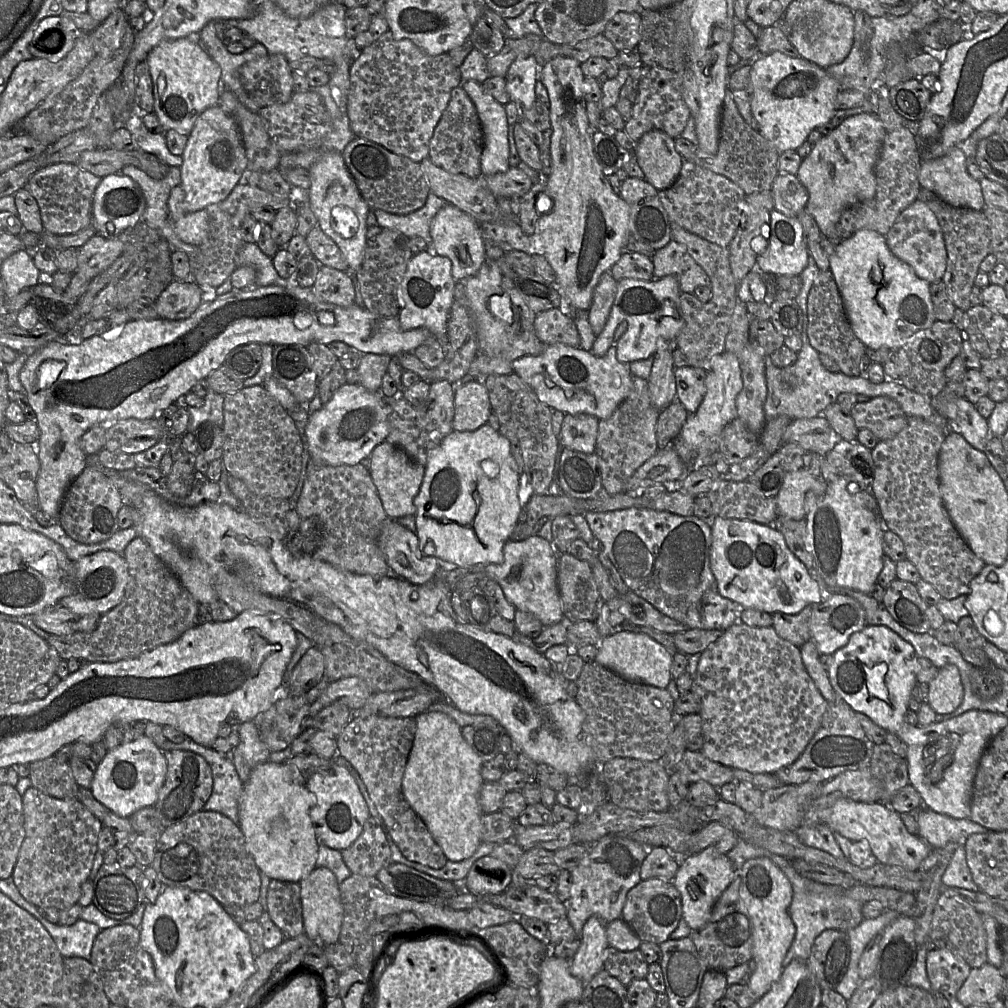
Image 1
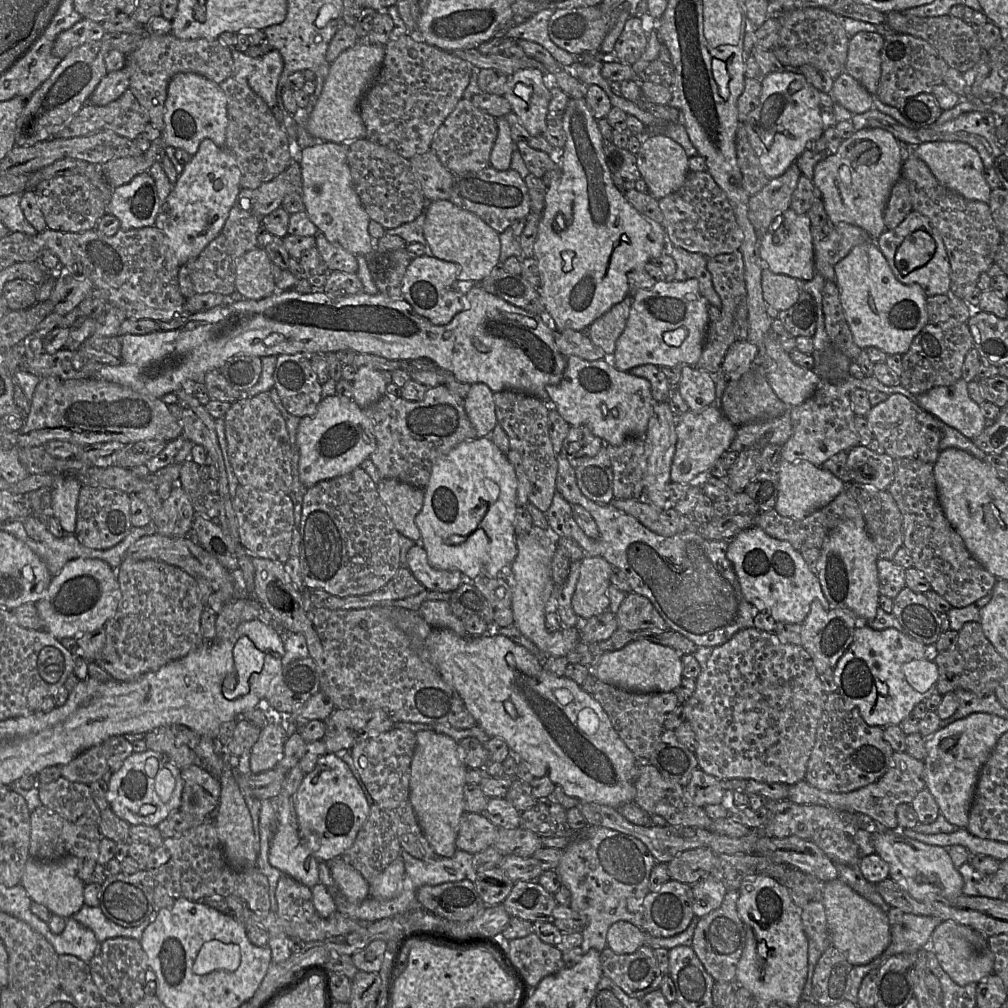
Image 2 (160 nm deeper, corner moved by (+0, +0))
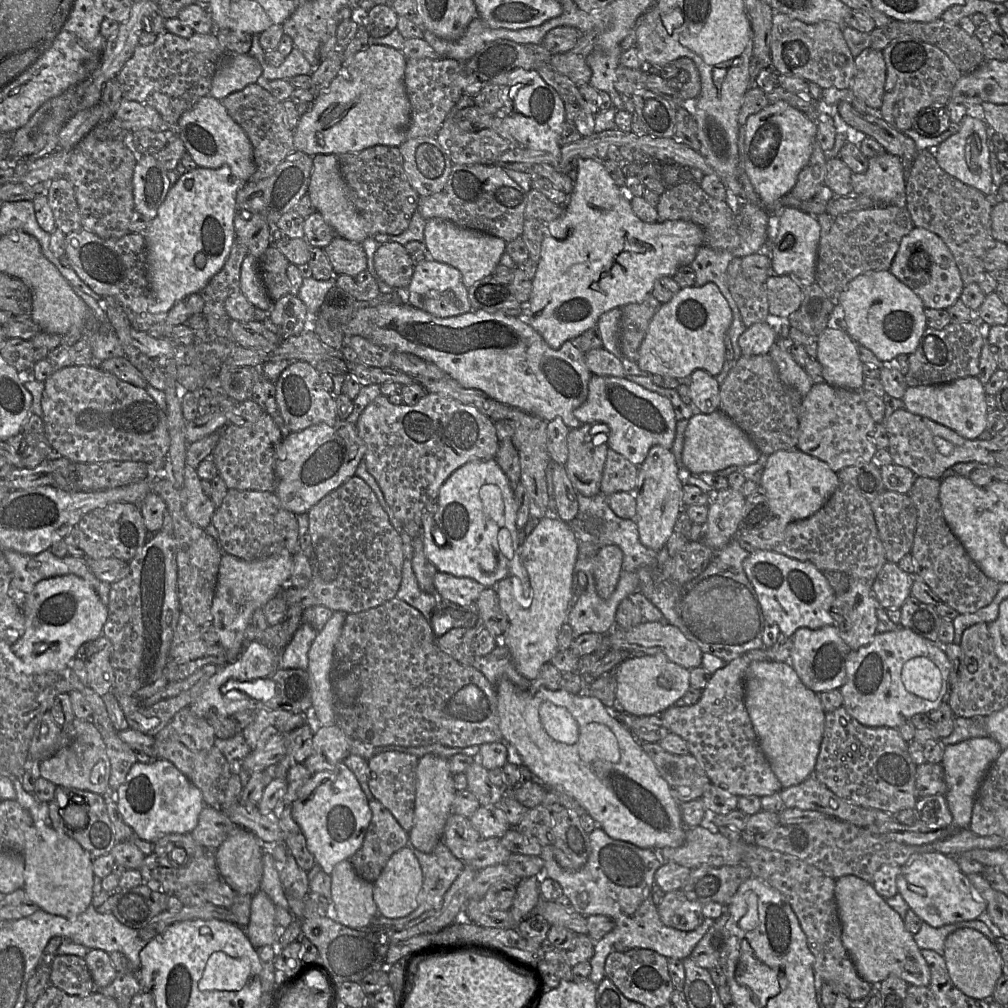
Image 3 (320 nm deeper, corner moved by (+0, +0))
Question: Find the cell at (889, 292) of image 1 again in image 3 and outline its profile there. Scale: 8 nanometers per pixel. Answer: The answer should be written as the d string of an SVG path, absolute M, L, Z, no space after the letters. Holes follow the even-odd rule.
M889 270L869 271L851 280L840 296L844 310L844 330L859 345L868 348L884 365L899 354L911 354L926 329L926 317L922 300Z

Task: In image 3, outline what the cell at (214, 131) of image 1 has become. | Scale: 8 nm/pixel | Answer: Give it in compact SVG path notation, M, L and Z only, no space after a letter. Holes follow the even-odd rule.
M224 165L217 169L197 167L180 176L168 190L156 217L145 232L147 279L152 313L166 313L186 296L200 293L209 280L222 269L236 238L234 217L236 197L240 188L241 183L230 168Z

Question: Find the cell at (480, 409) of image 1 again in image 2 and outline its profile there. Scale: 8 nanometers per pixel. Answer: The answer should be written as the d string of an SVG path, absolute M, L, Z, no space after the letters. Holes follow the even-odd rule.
M483 383L471 384L463 401L466 414L476 431L477 438L490 437L498 423L492 390Z

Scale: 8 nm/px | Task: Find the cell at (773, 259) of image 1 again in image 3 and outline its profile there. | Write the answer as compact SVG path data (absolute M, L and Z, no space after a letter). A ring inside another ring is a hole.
M783 207L779 211L778 232L770 254L772 273L789 275L802 287L816 282L816 263L820 238L820 225L817 216L794 207Z

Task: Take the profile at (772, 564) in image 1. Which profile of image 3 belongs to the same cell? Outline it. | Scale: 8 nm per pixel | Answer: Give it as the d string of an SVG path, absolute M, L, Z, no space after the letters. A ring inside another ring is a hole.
M759 550L750 553L743 568L757 595L767 624L777 624L781 632L791 637L799 628L819 629L835 625L831 606L836 593L823 573L811 562L786 555Z

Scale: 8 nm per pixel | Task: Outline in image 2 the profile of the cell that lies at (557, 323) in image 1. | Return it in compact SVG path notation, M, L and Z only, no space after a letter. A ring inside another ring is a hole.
M566 329L554 330L554 340L557 349L565 357L572 355L584 360L595 361L605 358L606 353L596 346L584 331Z

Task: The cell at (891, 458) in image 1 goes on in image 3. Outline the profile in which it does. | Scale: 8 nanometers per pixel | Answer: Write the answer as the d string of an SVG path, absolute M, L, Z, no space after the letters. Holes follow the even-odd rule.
M917 476L908 492L917 510L910 552L915 564L915 577L923 580L943 603L959 614L974 613L993 601L1000 583L980 570L946 523L939 500L940 483L940 479Z

